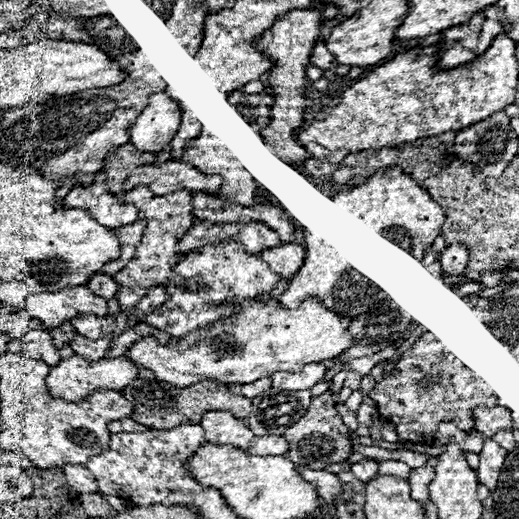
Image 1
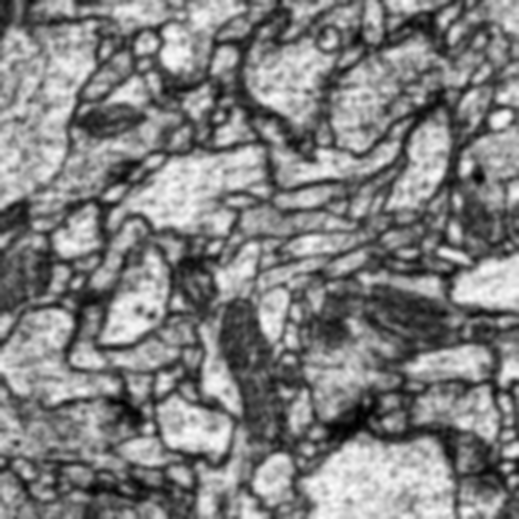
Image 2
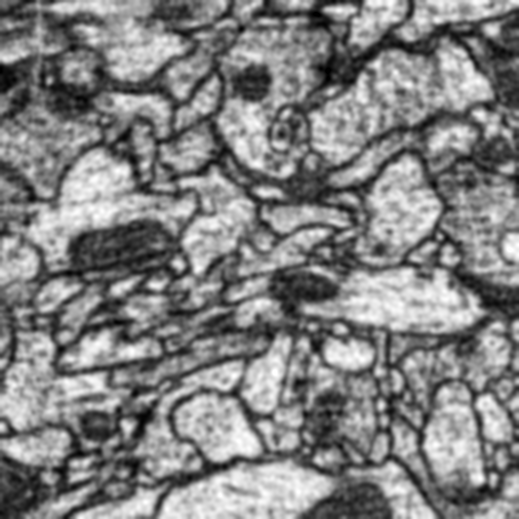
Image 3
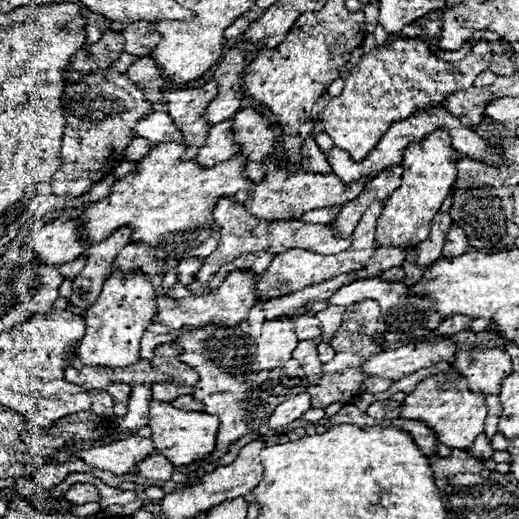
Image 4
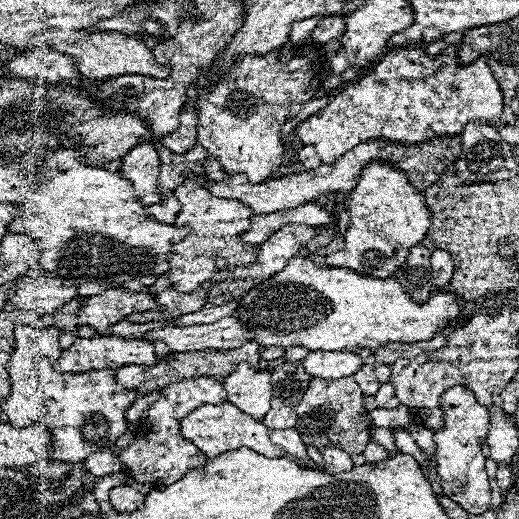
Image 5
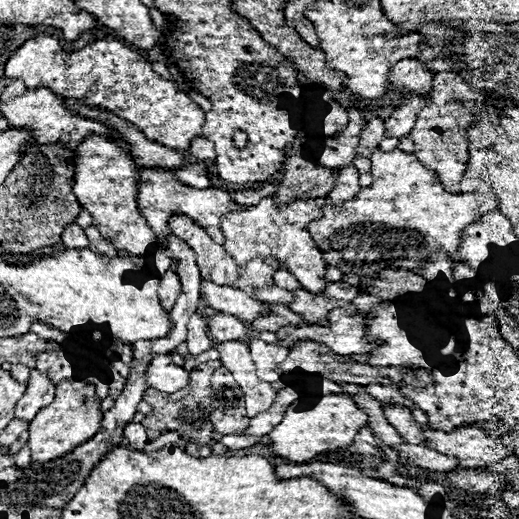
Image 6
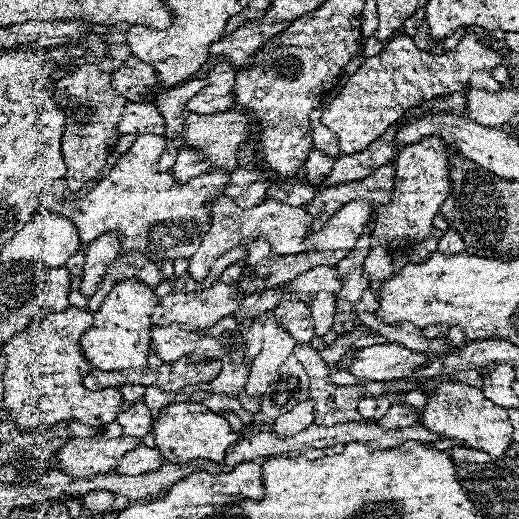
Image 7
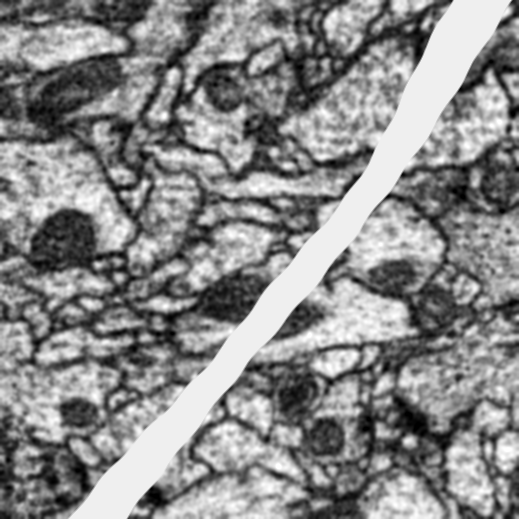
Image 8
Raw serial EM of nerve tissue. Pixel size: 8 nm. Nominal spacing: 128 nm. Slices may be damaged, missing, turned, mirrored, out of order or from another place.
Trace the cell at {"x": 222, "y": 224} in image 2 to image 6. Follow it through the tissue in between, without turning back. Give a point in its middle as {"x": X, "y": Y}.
{"x": 401, "y": 216}

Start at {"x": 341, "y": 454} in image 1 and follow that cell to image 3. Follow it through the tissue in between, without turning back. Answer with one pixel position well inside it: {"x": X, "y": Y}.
{"x": 330, "y": 408}

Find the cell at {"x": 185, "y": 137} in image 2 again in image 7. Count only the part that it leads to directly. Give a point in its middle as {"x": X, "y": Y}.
{"x": 140, "y": 118}

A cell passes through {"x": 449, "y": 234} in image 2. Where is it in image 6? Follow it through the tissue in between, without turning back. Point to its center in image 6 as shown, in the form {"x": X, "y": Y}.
{"x": 74, "y": 237}

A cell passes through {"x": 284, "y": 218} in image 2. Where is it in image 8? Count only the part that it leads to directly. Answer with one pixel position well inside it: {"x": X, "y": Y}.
{"x": 167, "y": 219}

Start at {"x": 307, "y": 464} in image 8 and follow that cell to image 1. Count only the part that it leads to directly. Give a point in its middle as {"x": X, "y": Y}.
{"x": 328, "y": 484}

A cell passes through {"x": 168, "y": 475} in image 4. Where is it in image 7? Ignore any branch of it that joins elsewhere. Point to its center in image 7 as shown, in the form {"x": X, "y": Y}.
{"x": 142, "y": 460}

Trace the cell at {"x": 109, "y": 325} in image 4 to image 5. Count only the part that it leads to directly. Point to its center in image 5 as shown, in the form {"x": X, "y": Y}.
{"x": 109, "y": 352}

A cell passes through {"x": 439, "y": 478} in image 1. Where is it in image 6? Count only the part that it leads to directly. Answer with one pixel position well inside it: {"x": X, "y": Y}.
{"x": 74, "y": 415}

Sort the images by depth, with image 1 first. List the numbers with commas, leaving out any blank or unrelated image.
1, 8, 5, 3, 6, 7, 4, 2

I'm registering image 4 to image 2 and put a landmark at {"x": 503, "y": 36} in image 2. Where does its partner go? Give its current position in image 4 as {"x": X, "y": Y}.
{"x": 502, "y": 44}

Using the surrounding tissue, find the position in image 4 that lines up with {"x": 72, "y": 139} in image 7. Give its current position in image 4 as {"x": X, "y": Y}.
{"x": 68, "y": 139}

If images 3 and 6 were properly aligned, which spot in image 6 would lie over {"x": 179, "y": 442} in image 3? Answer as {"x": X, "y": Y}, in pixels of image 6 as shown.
{"x": 344, "y": 438}

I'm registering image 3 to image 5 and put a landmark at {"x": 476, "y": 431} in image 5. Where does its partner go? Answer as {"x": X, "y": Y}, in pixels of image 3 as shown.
{"x": 472, "y": 429}

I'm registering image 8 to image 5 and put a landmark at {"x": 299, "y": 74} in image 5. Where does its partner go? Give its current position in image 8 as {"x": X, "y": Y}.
{"x": 294, "y": 63}

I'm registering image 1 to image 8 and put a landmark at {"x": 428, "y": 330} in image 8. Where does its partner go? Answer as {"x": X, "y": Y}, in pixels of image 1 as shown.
{"x": 393, "y": 336}

